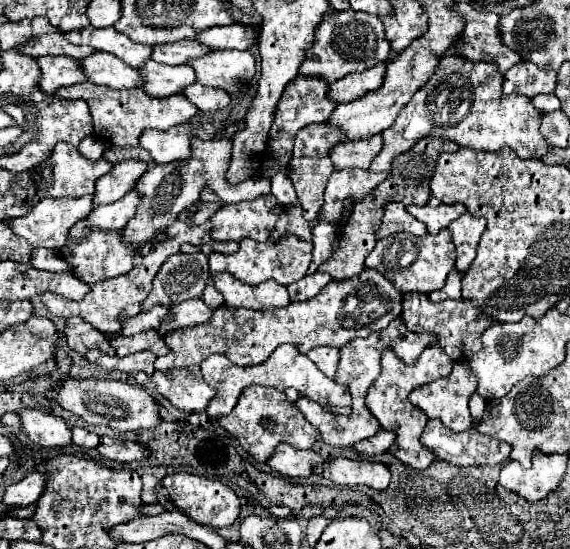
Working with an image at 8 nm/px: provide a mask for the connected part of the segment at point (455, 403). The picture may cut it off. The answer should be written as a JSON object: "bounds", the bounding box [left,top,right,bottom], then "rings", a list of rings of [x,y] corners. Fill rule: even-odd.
{"bounds":[409,362,477,432],"rings":[[[455,362],[455,366],[453,366],[453,370],[451,370],[449,376],[433,380],[433,382],[429,382],[425,386],[415,388],[409,394],[409,400],[415,406],[419,406],[427,414],[427,418],[437,418],[447,428],[451,428],[455,432],[463,432],[463,430],[467,430],[467,428],[473,426],[473,418],[469,414],[469,398],[475,392],[475,384],[477,384],[477,376],[469,368],[469,364],[467,362]]]}

